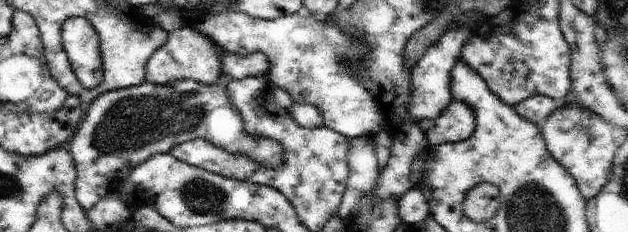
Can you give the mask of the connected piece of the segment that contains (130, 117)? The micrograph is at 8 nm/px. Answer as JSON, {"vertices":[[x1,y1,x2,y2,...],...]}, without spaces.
{"vertices":[[217,46,219,50,221,50,221,62,223,62,223,74,219,76,219,82,215,82,215,84,211,84,211,86,207,86,207,84,203,84,200,82,195,82,193,79,183,79,178,80,177,82,171,83,169,85,159,85,153,84,151,82,143,81,139,86,130,86,129,88,119,89,119,90,111,90,109,92,105,92,105,94,99,95,93,102,91,102,89,109,84,113,82,117,82,121,80,122,80,126,76,129,76,132,71,136,68,141,68,148,74,158,75,166,76,166,76,178,75,178,75,198,77,202,83,207,83,210,91,210,101,198,105,198,107,194,113,192,121,186,121,182,123,182,124,178,127,178,128,174,131,174,132,170,135,170,137,166,141,166,143,162,147,162,151,156,155,156,155,154,165,154,171,152,175,146,179,146,184,142,189,142,195,139,203,138,211,142,211,144,215,144,219,149,223,149,229,152,237,152,237,154,247,154,251,160,255,160,255,162,259,162,263,169,272,172,273,169,279,168,281,164,283,164,283,150,281,150,281,146,279,146,279,142,275,142,273,139,268,138,255,138,255,136,249,136,247,132,245,132,245,124,243,124,243,119,241,118,241,114,231,106,231,102,229,100,229,95,227,94,227,84,231,82,231,80,241,80,247,77,255,76,263,76,265,72,269,71,269,62,267,62,267,56,263,54,259,50,259,52,255,52,255,54,251,54,251,56,237,56,237,54,229,54,229,52,225,52,223,48]]}

